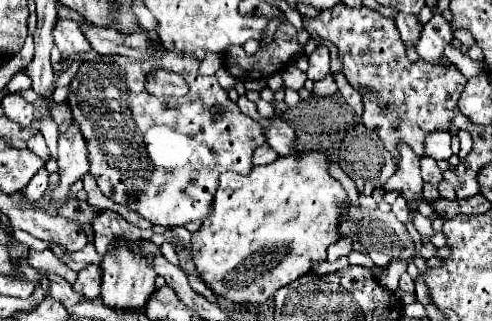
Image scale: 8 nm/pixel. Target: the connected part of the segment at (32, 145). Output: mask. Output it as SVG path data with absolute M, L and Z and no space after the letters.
M41 132L33 134L33 136L27 140L27 148L29 148L31 152L35 152L37 156L41 156L43 160L47 160L47 156L49 156L49 148L47 148L47 144L45 144Z

